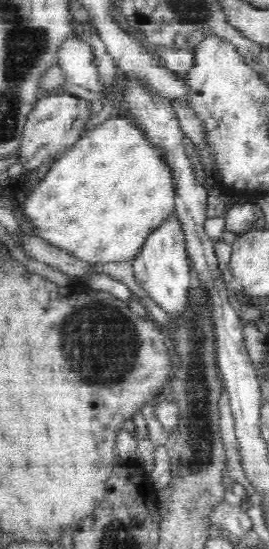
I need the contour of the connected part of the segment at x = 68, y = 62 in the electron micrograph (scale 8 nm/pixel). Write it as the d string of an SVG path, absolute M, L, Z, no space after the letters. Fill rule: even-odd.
M73 33L71 37L67 37L57 50L59 50L59 66L67 83L99 94L105 92L106 86L99 82L97 68L93 63L91 46L85 40L81 40L79 34Z

